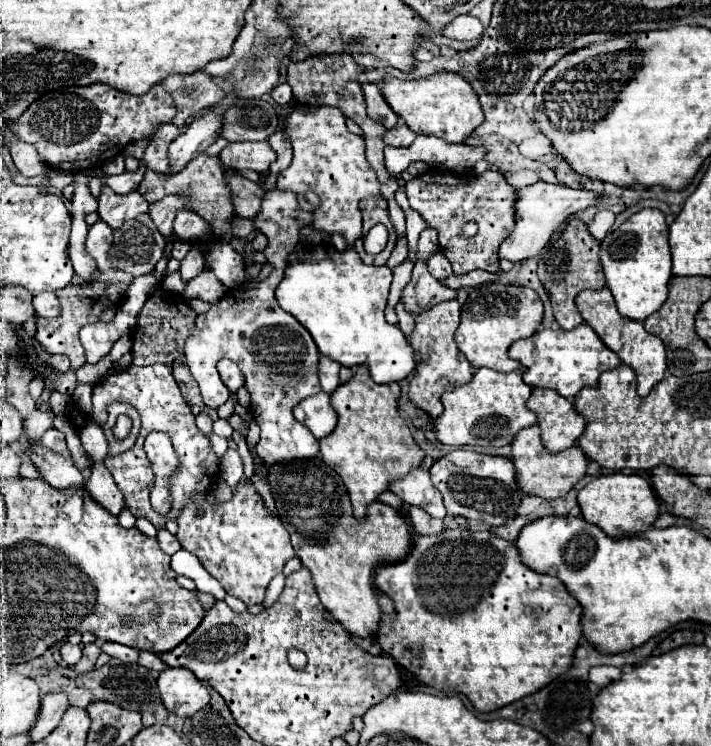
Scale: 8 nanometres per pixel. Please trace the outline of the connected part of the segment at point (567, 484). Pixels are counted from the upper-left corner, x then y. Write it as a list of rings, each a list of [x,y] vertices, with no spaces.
[[[531,425],[531,427],[519,431],[519,435],[515,435],[515,439],[511,441],[511,457],[509,459],[515,465],[515,479],[517,479],[517,487],[521,487],[521,493],[537,495],[547,501],[569,493],[573,489],[573,485],[585,475],[585,469],[589,463],[579,447],[569,447],[555,455],[547,453],[541,443],[537,425]]]

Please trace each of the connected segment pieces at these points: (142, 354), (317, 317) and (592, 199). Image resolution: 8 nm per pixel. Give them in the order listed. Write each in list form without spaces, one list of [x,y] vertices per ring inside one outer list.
[[[161,287],[155,289],[153,295],[143,305],[141,313],[139,313],[137,329],[133,333],[131,355],[133,355],[133,363],[135,365],[153,365],[153,363],[167,365],[171,375],[175,377],[185,401],[187,403],[195,403],[201,409],[205,409],[205,403],[203,403],[201,393],[199,393],[199,387],[197,387],[193,375],[189,373],[189,367],[187,367],[187,361],[185,361],[185,355],[183,355],[185,339],[191,335],[191,331],[195,327],[195,317],[197,317],[197,313],[187,305],[187,301],[183,297],[167,293]]]
[[[307,245],[303,247],[303,253],[305,253],[303,261],[297,261],[295,253],[287,257],[285,277],[281,279],[275,291],[275,297],[279,305],[287,313],[291,313],[311,333],[321,355],[327,355],[345,367],[367,365],[371,369],[371,377],[375,379],[375,383],[403,381],[407,375],[411,375],[417,367],[417,359],[415,359],[417,355],[413,353],[413,347],[409,345],[401,329],[397,325],[389,325],[383,317],[389,285],[391,285],[391,269],[387,265],[383,267],[365,265],[352,248],[335,251],[329,245],[327,247]]]
[[[537,181],[535,185],[523,187],[517,191],[517,207],[515,207],[515,231],[501,243],[499,257],[509,259],[513,263],[525,261],[529,257],[537,257],[537,253],[549,243],[553,231],[565,223],[569,215],[575,211],[587,209],[589,205],[599,203],[599,195],[585,189],[571,189],[565,185],[551,185],[545,181]]]

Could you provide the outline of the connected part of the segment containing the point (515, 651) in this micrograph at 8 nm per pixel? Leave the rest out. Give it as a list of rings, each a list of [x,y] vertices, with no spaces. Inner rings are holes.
[[[455,527],[433,537],[413,533],[409,555],[375,571],[377,589],[389,595],[395,605],[393,619],[389,619],[389,615],[381,617],[375,641],[385,655],[413,673],[419,683],[445,693],[463,693],[481,713],[495,711],[539,691],[571,667],[573,653],[581,639],[581,605],[569,599],[569,607],[565,607],[561,615],[549,611],[549,615],[537,619],[537,615],[521,603],[521,591],[545,587],[545,583],[557,583],[557,579],[531,571],[517,555],[517,547],[491,531]]]

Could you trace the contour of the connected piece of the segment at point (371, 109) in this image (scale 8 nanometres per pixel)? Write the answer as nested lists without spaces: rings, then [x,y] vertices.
[[[363,83],[361,87],[363,87],[363,95],[365,95],[367,115],[373,117],[373,121],[385,125],[385,129],[393,129],[399,123],[399,117],[391,111],[391,107],[381,97],[379,85],[375,85],[375,83]]]

